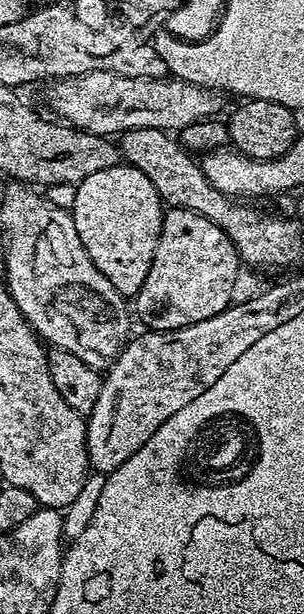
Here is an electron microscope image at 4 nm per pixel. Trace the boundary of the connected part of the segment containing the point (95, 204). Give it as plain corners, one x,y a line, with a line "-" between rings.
122,164
94,172
76,183
75,200
71,209
75,220
75,232
87,248
87,256
111,280
122,296
135,296
151,272
155,248
159,244
159,232
163,217
163,203
155,184
139,172
139,168

